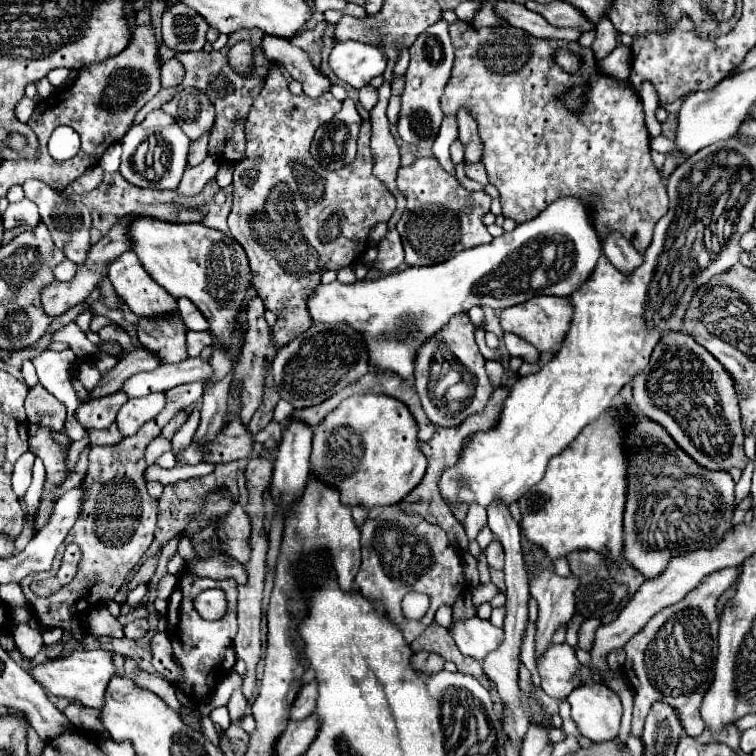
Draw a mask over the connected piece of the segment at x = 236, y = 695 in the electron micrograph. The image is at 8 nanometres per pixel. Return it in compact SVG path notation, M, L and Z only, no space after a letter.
M235 689L229 703L227 703L227 709L229 709L229 715L231 715L231 723L239 723L245 715L245 707L247 707L247 699L243 695L241 689Z

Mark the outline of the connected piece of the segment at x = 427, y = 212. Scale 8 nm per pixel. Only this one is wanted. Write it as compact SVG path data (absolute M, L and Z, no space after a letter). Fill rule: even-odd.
M421 157L411 165L401 167L397 171L397 189L407 199L403 217L397 223L407 265L415 267L443 263L459 251L493 241L483 225L483 217L489 213L491 197L485 191L467 193L467 189L463 189L455 177L443 171L435 157Z

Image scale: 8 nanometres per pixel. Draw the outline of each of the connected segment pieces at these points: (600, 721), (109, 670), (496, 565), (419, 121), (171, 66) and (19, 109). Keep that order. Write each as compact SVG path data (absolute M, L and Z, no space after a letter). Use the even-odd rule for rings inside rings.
M583 683L567 699L571 703L571 719L583 737L603 743L619 735L623 707L605 683Z
M93 649L93 651L73 651L73 655L63 657L63 659L51 659L39 665L33 665L33 675L35 679L53 695L67 697L75 703L81 703L85 707L95 707L101 709L105 703L105 689L109 681L119 675L117 667L113 665L113 651L105 649Z
M497 539L491 541L491 545L485 549L485 555L491 569L503 569L503 549Z
M437 21L435 25L431 25L429 29L425 29L425 33L421 33L411 51L411 63L409 69L405 73L407 85L405 85L405 93L401 95L401 113L399 113L399 137L409 143L409 145L417 145L419 149L431 149L441 121L443 121L443 111L441 111L441 95L443 89L451 77L451 69L453 69L453 59L455 59L455 49L453 43L449 39L449 23L447 21Z
M169 59L161 65L161 87L177 87L183 81L183 65L177 59Z
M23 97L23 99L17 103L17 107L15 107L15 117L17 117L21 123L25 123L25 121L31 117L33 109L35 109L35 99Z

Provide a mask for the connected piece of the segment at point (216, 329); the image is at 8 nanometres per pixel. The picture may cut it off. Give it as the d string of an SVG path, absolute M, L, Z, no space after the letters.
M133 217L129 223L131 249L137 253L143 269L173 297L191 299L211 325L211 335L227 347L235 359L239 355L241 335L237 331L237 317L243 321L241 301L247 297L249 263L245 251L237 241L217 229L201 223L169 223L153 217Z

